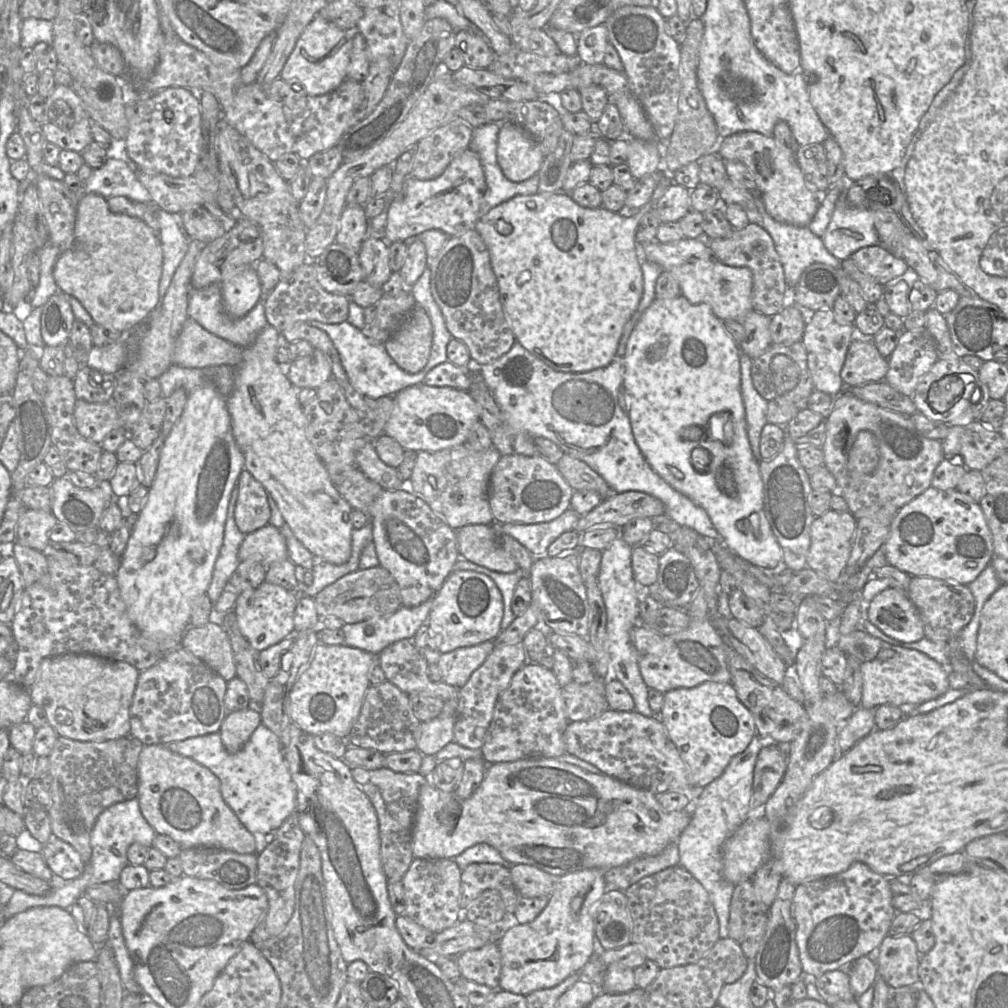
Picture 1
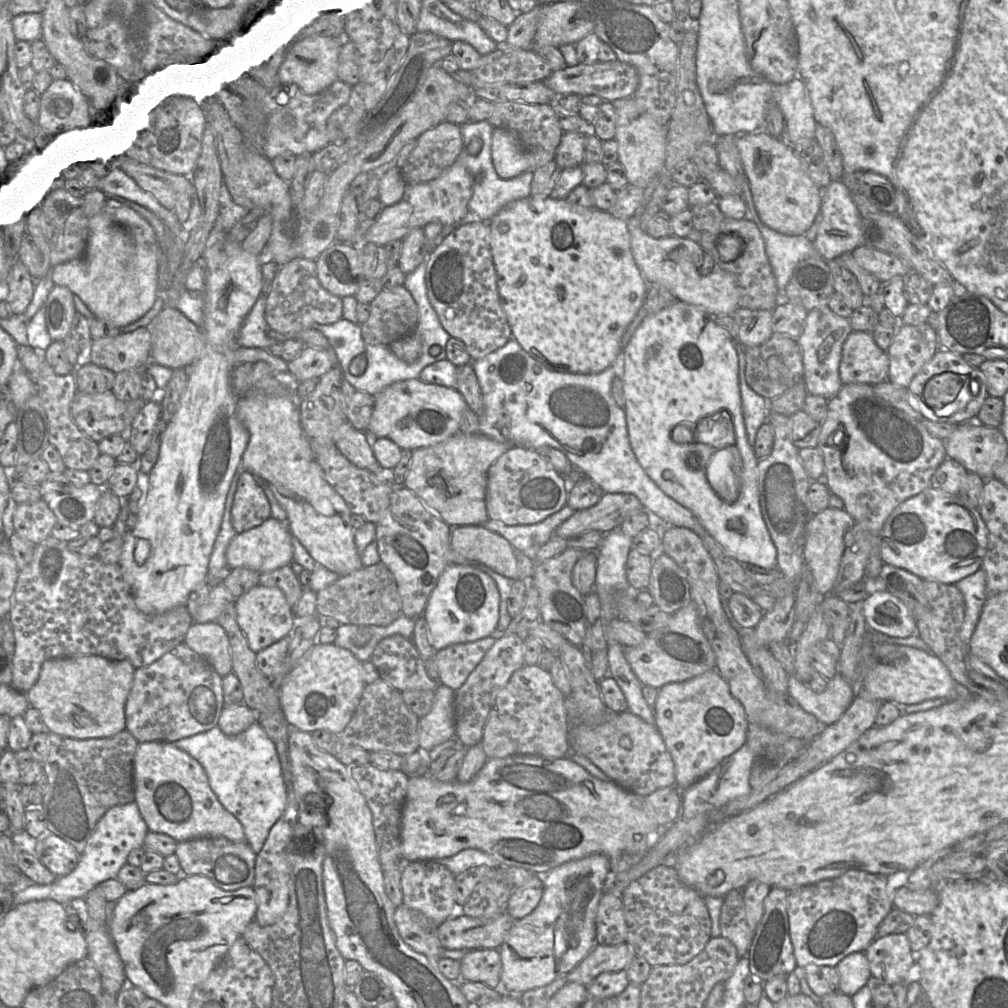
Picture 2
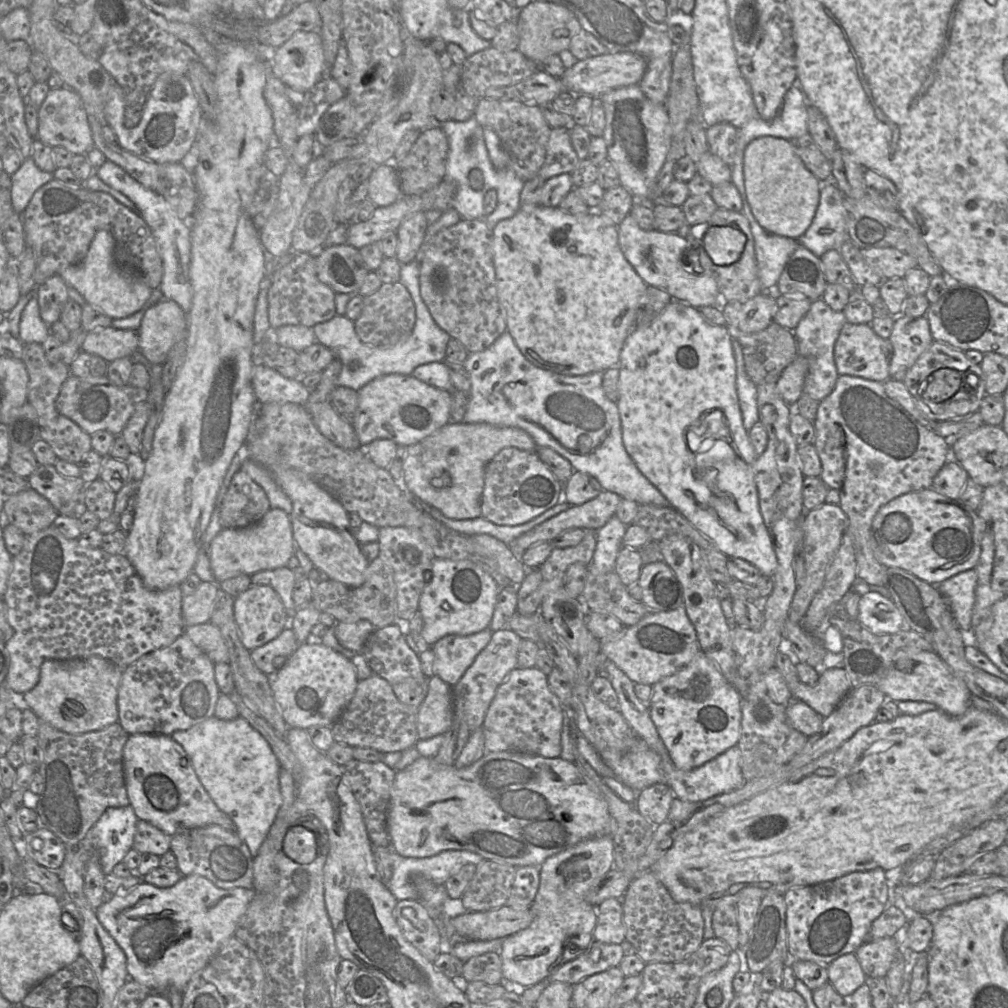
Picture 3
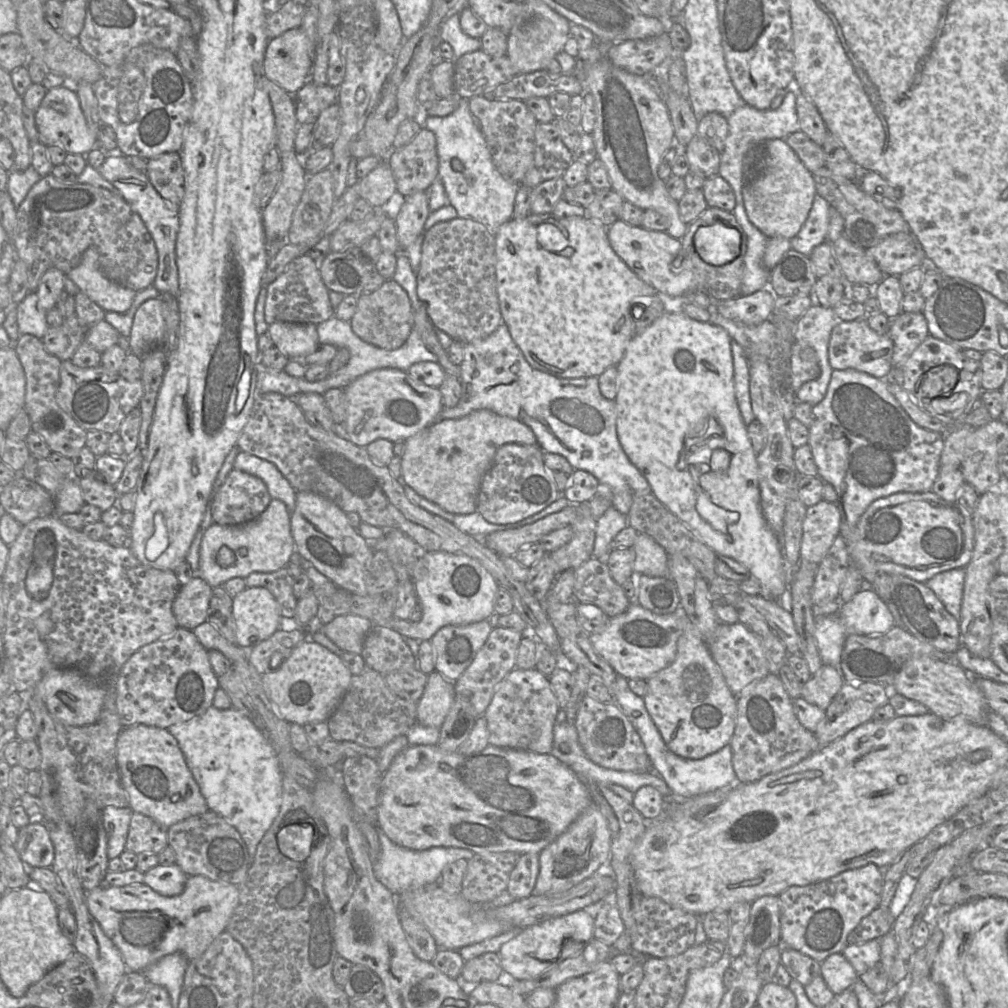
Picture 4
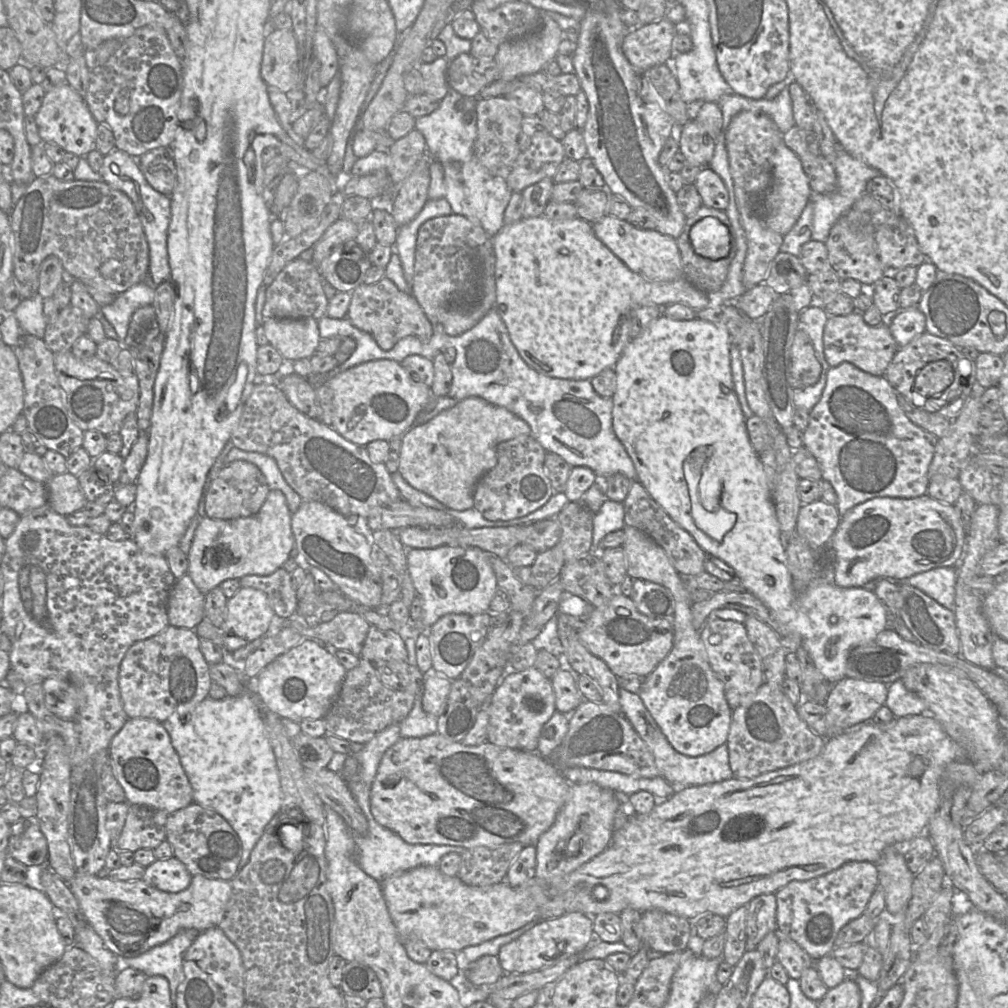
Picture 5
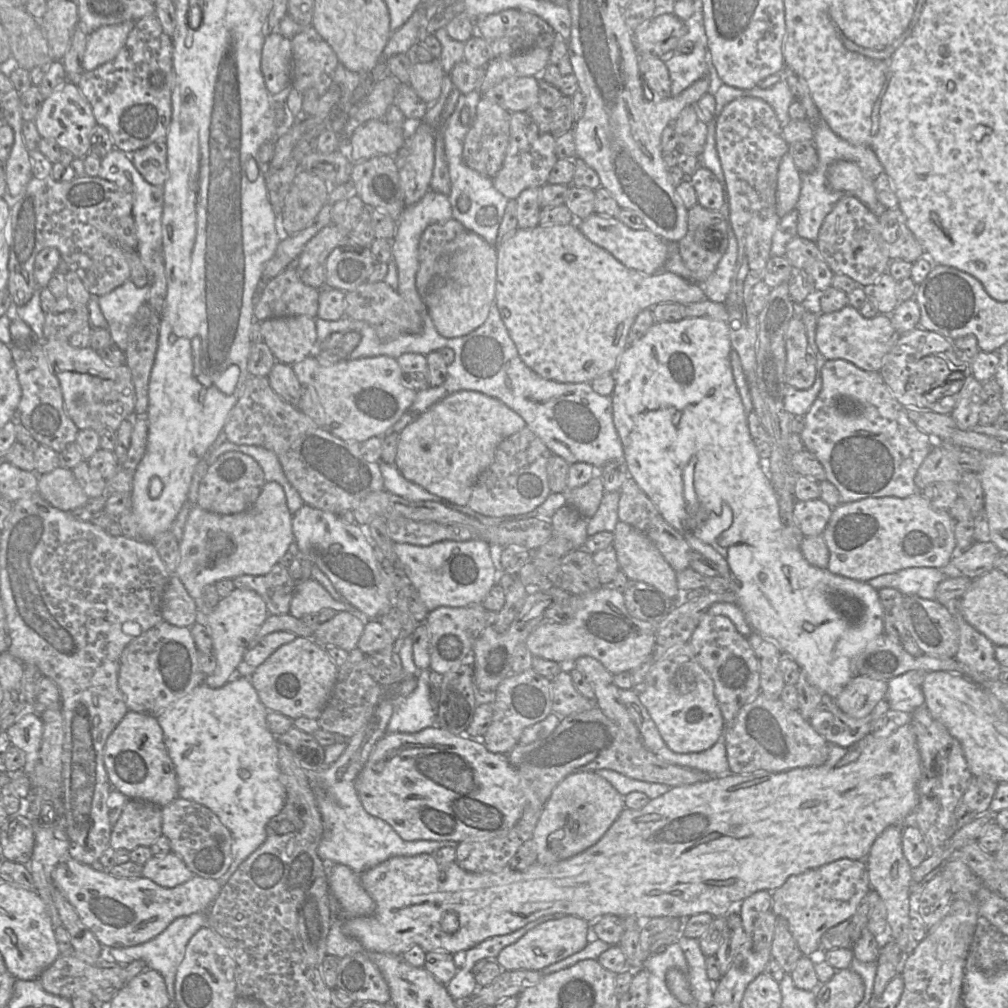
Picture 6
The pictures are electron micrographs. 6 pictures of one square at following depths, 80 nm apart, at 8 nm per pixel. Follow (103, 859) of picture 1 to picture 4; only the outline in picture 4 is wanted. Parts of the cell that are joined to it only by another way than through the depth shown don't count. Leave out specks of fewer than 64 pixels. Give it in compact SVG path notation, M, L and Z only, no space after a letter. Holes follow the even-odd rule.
M107 806L103 809L102 819L107 834L108 859L119 857L125 851L132 814L133 810L130 806L126 808Z

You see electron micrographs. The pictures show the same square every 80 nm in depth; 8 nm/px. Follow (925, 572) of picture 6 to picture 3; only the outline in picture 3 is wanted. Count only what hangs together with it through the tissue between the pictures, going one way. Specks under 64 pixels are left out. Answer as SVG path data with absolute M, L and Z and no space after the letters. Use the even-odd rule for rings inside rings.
M971 569L960 572L935 585L947 601L961 631L968 633L969 640L967 643L969 645L975 645L971 621L977 582L977 572L975 569Z

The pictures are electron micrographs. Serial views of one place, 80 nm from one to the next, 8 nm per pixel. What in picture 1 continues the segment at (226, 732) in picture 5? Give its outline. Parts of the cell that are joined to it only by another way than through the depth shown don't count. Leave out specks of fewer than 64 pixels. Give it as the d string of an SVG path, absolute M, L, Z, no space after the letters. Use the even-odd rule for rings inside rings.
M262 723L254 730L246 745L236 753L229 753L226 750L220 731L160 744L164 744L171 751L192 758L206 766L219 778L224 801L255 838L256 854L261 853L266 848L284 820L296 811L296 787L284 757L282 746L278 737Z

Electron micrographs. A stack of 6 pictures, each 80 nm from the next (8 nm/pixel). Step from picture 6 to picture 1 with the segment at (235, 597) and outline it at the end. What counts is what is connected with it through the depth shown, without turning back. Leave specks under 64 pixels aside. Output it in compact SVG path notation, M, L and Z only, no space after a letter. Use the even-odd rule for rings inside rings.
M262 582L259 586L239 592L234 612L242 635L259 652L294 633L294 614L298 599L284 587Z

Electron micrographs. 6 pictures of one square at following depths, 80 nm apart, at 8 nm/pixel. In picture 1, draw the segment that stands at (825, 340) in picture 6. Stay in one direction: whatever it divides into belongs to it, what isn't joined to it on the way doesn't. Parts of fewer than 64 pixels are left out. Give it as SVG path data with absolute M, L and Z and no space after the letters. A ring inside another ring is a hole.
M852 340L841 370L846 387L885 380L888 358L883 357L873 341Z

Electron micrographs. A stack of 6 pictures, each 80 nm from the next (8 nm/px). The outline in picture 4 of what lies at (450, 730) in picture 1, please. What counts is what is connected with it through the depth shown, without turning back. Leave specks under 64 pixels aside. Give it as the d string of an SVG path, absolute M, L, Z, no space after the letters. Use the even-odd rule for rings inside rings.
M437 671L427 675L422 697L416 704L417 723L425 727L440 728L455 698L454 682Z

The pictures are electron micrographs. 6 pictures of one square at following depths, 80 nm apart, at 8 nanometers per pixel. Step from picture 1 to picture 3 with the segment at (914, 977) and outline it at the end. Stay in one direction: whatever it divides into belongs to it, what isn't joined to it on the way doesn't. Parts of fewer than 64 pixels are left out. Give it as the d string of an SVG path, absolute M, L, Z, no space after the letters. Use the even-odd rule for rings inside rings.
M898 937L866 941L855 952L867 976L885 977L893 963L903 954Z

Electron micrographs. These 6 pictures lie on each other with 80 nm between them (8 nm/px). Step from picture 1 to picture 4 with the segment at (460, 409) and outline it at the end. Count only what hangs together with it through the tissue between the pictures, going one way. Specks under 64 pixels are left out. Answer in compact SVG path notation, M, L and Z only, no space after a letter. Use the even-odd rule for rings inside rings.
M393 368L372 370L343 388L347 414L342 424L336 424L336 434L359 447L377 439L404 442L438 420L444 408L438 388L413 379L408 372Z

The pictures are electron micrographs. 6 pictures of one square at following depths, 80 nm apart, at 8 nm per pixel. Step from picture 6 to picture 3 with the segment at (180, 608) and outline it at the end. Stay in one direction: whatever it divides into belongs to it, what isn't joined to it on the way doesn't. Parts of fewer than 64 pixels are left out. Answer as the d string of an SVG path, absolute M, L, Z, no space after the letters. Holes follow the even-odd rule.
M202 581L196 591L182 598L182 616L186 627L210 622L219 590L217 582Z

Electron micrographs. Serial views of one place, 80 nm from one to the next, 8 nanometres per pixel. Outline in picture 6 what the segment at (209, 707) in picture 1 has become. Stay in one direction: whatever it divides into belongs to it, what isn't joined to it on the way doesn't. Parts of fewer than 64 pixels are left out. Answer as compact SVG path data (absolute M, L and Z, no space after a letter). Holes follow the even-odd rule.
M163 620L123 649L120 657L118 685L128 710L158 715L205 682L206 675L198 662L198 648L189 627L179 627Z

